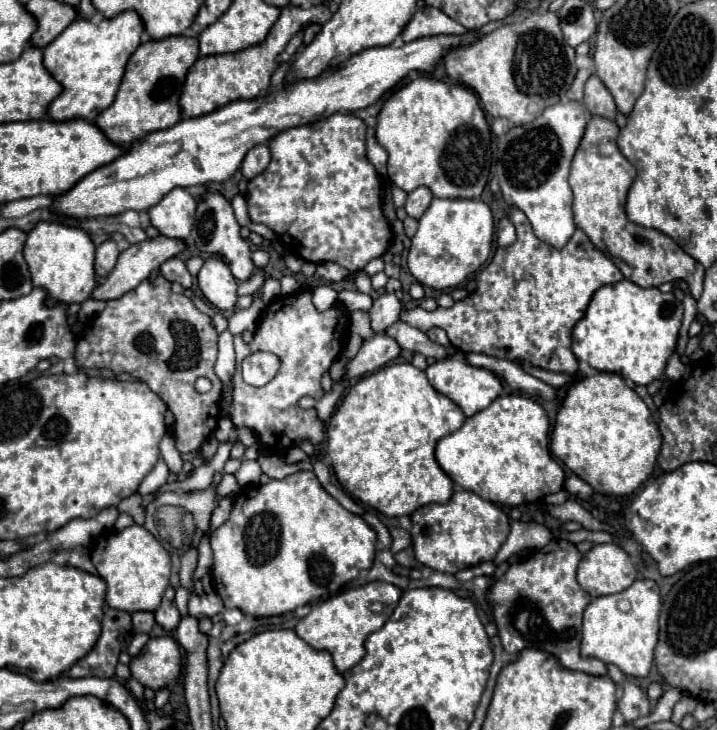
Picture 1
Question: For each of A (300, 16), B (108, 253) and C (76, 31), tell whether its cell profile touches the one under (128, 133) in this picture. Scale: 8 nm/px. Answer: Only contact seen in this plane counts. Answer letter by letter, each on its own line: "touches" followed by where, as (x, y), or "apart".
A: touches (183, 87)
B: apart
C: touches (120, 82)

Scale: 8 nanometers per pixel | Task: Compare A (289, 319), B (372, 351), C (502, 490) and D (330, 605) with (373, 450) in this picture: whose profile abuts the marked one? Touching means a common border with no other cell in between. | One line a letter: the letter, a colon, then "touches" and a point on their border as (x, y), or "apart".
A: touches (324, 431)
B: touches (379, 368)
C: touches (437, 459)
D: apart

